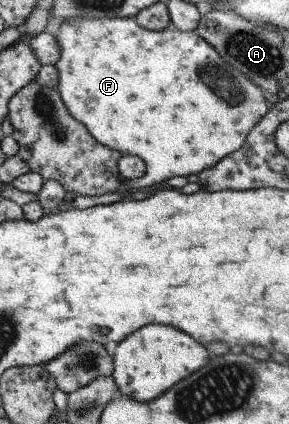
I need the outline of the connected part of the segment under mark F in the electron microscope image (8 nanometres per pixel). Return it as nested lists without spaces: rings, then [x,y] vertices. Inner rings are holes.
[[[100,18],[100,19],[71,19],[59,23],[56,27],[52,27],[58,39],[60,47],[60,57],[55,64],[58,70],[58,91],[63,99],[64,105],[71,111],[72,116],[84,121],[83,125],[87,127],[88,133],[92,135],[99,143],[107,146],[109,149],[124,153],[126,155],[138,155],[144,159],[144,163],[148,165],[148,171],[140,179],[125,180],[124,189],[132,191],[132,189],[148,189],[156,183],[162,183],[170,177],[176,175],[184,175],[188,178],[190,175],[198,175],[217,165],[216,161],[220,162],[224,157],[231,155],[238,149],[241,149],[248,138],[248,133],[262,120],[262,117],[268,113],[270,104],[264,96],[264,91],[253,83],[248,77],[245,77],[240,71],[232,68],[220,59],[220,55],[209,45],[202,37],[199,37],[195,32],[182,32],[173,25],[163,31],[151,31],[143,29],[134,18]]]

